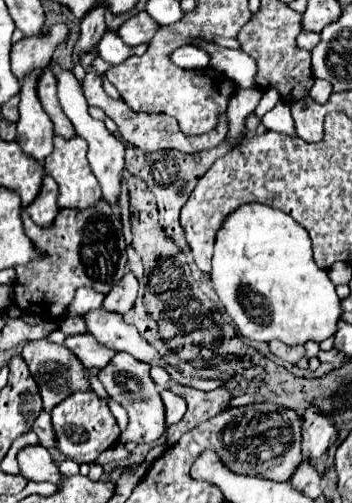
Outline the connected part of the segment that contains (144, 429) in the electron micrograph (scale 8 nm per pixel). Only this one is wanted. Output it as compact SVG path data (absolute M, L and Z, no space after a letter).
M117 352L115 358L111 358L111 362L105 368L101 368L97 374L97 378L105 386L107 394L115 402L119 402L129 414L129 424L119 436L119 442L123 442L123 444L125 442L151 444L151 442L159 440L161 434L165 432L165 408L163 408L163 402L159 396L159 386L149 376L149 368L151 366L147 362L141 362L127 352Z

